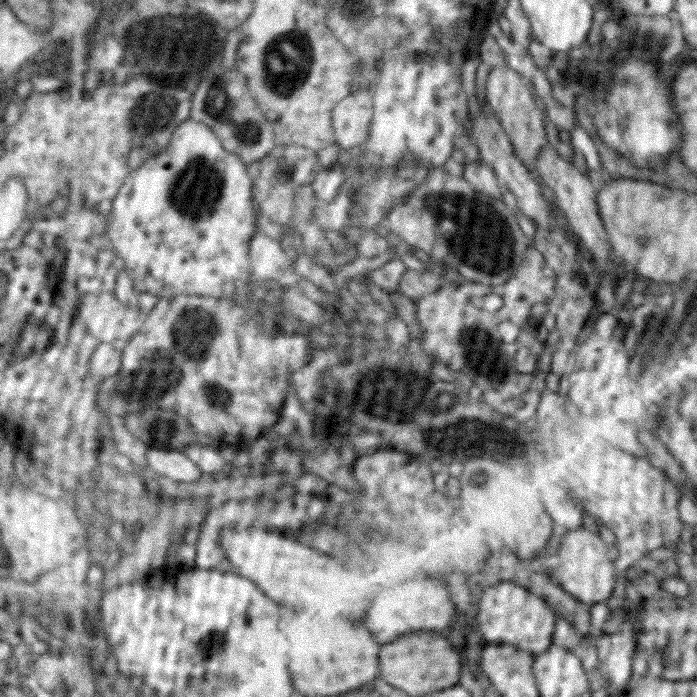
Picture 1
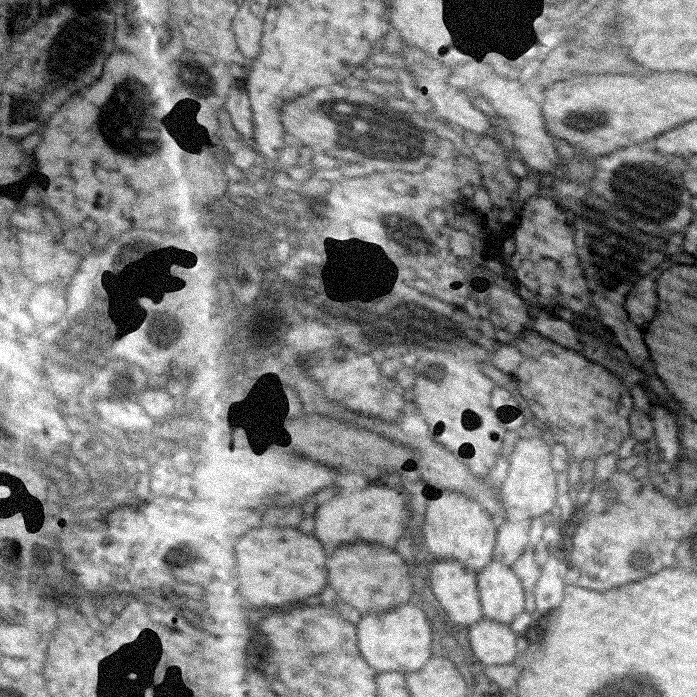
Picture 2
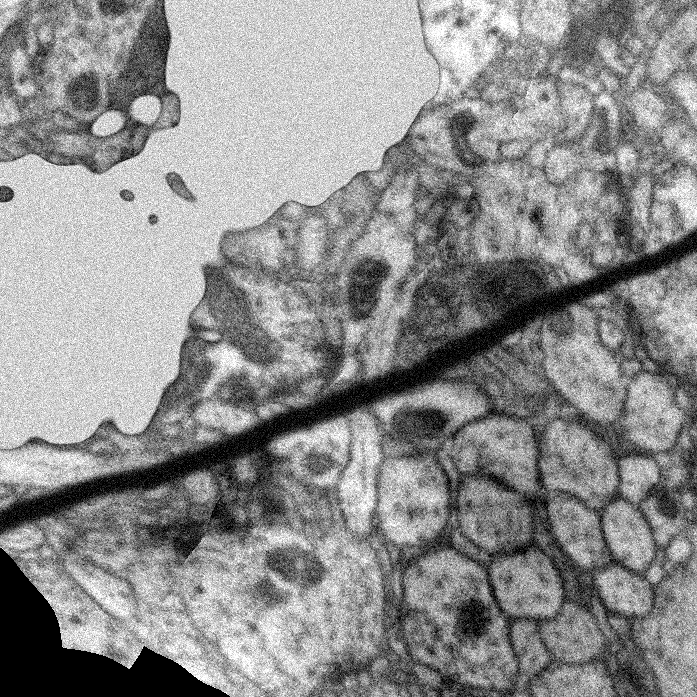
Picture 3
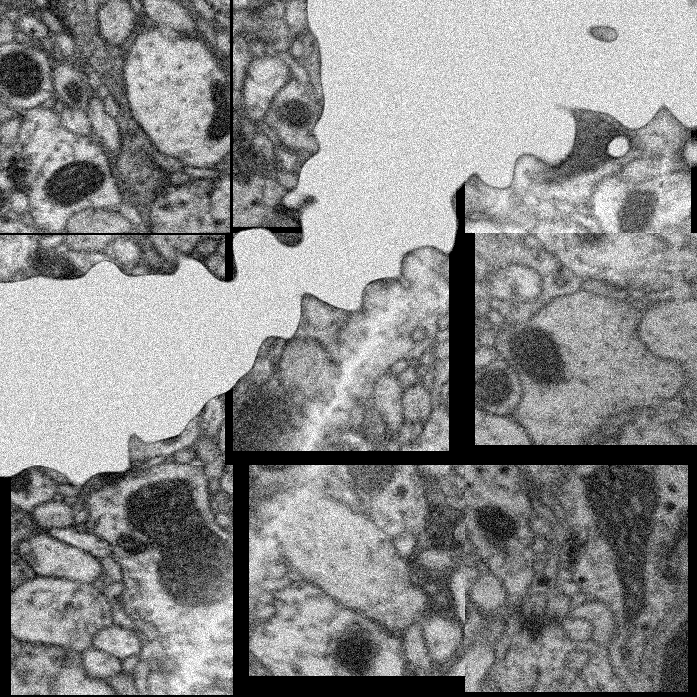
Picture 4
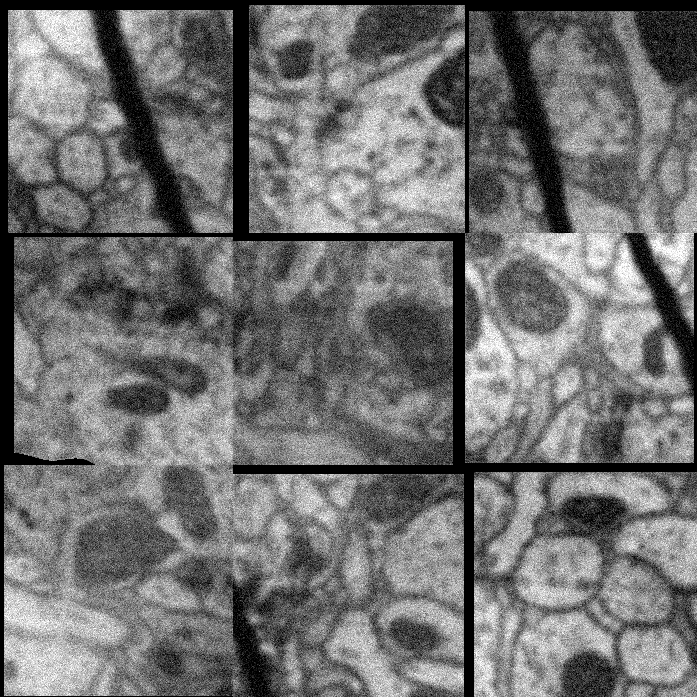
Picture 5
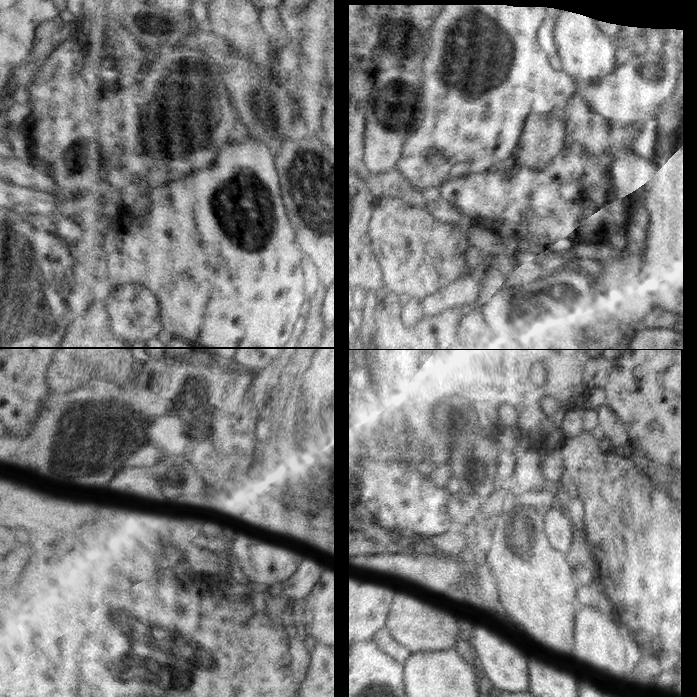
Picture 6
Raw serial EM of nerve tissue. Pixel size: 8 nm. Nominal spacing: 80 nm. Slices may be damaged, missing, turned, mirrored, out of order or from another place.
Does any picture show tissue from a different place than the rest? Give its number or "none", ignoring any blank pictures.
4

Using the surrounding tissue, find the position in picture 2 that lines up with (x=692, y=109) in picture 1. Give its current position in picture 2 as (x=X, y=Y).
(x=654, y=7)

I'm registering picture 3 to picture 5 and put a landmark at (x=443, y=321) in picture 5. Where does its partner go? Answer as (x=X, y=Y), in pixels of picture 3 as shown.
(x=545, y=283)

